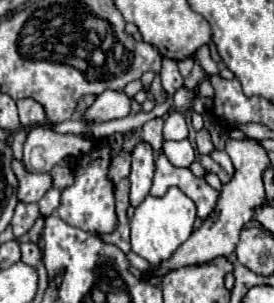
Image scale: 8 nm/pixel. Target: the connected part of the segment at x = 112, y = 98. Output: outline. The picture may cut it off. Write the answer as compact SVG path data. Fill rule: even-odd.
M105 90L95 98L95 102L83 112L85 122L109 122L125 118L131 112L131 100L125 92Z

